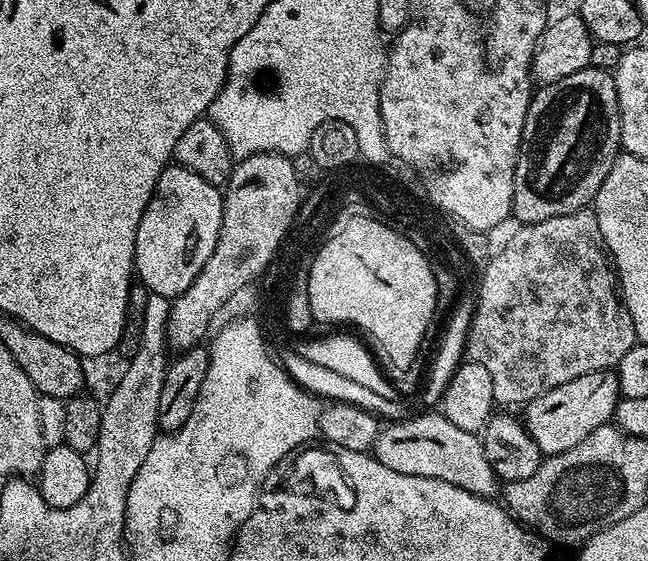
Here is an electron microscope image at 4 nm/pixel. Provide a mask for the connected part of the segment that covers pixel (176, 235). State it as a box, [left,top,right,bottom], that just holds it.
[135,162,224,298]

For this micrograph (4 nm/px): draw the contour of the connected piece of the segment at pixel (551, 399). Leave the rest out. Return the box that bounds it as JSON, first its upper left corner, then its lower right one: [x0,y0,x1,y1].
[522,368,621,456]

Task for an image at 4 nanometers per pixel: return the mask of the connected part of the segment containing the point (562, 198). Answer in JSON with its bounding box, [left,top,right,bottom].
[512,66,621,225]

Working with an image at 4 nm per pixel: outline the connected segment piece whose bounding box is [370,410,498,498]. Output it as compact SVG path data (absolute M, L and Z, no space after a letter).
M424 411L428 412L422 413L421 416L412 414L407 419L381 427L376 443L370 449L371 455L389 470L398 470L398 474L414 474L414 478L438 478L438 482L450 482L450 486L462 486L462 490L470 490L470 494L495 497L498 492L498 478L494 474L494 466L490 466L490 458L486 458L483 439L475 432L454 426L454 422L447 420L439 411Z

